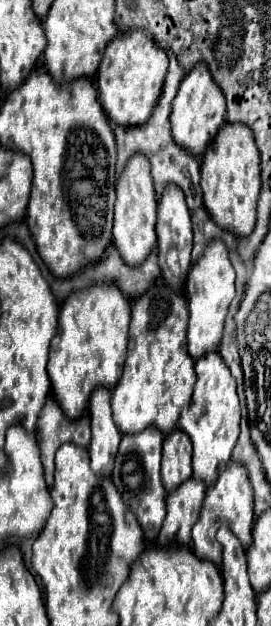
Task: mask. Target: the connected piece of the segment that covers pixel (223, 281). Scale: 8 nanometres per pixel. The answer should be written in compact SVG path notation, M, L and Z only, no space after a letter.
M214 240L214 244L206 246L206 252L200 256L198 262L188 272L188 350L194 360L206 356L208 352L218 352L222 330L224 330L224 318L228 312L228 306L232 298L236 296L234 290L234 268L228 260L228 250L224 242Z

